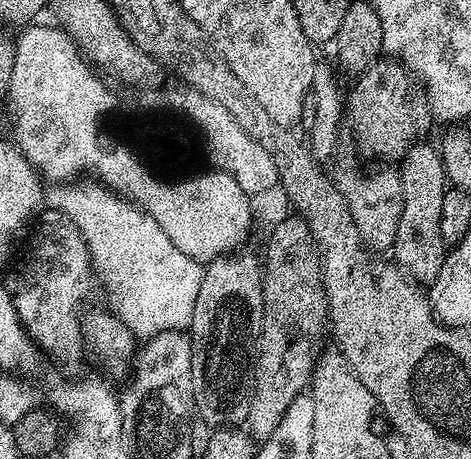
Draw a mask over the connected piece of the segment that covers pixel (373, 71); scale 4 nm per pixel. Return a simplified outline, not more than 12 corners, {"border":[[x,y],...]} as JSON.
{"border":[[381,58],[346,92],[364,152],[396,162],[432,109],[411,72]]}

